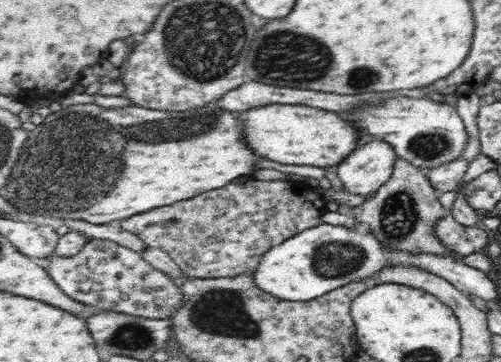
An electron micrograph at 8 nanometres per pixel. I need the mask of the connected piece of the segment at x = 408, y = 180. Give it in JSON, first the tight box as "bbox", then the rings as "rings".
{"bbox":[341,158,465,262],"rings":[[[397,158],[393,175],[389,178],[387,186],[384,190],[375,192],[373,199],[366,199],[364,203],[359,206],[351,207],[349,205],[341,204],[348,208],[357,223],[367,223],[371,234],[375,236],[375,239],[379,240],[379,243],[385,250],[393,252],[407,252],[407,254],[413,254],[420,256],[421,254],[439,255],[441,258],[455,258],[457,262],[463,262],[465,256],[461,256],[458,253],[453,253],[448,247],[441,243],[441,240],[437,237],[434,225],[437,220],[444,218],[443,205],[437,200],[439,193],[431,185],[431,182],[425,176],[425,171],[413,167],[411,163],[406,162],[401,158]]]}

